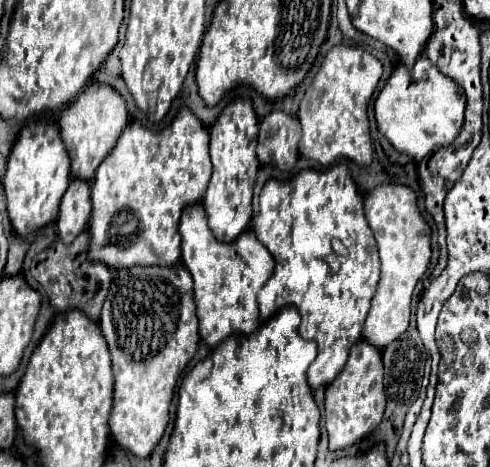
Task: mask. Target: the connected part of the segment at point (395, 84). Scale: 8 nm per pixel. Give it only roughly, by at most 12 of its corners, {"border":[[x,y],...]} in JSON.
{"border":[[426,55],[398,65],[376,123],[416,163],[456,141],[464,91]]}

